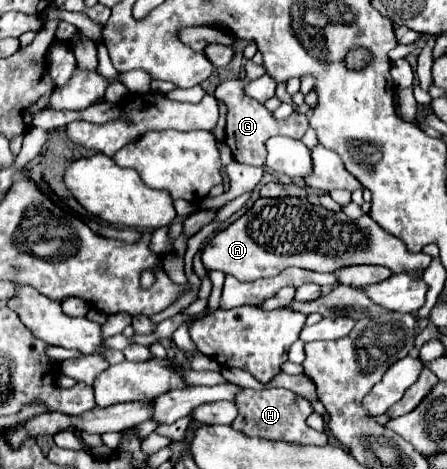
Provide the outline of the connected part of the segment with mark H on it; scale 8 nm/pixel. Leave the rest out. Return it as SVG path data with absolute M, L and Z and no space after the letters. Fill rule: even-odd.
M283 388L243 390L241 396L237 396L235 402L239 406L239 416L231 426L245 432L247 436L261 436L261 438L269 438L269 440L289 440L289 442L315 444L315 446L327 444L327 434L325 432L311 430L305 424L305 420L309 416L309 410L313 410L311 402L293 394L291 390L283 390Z

